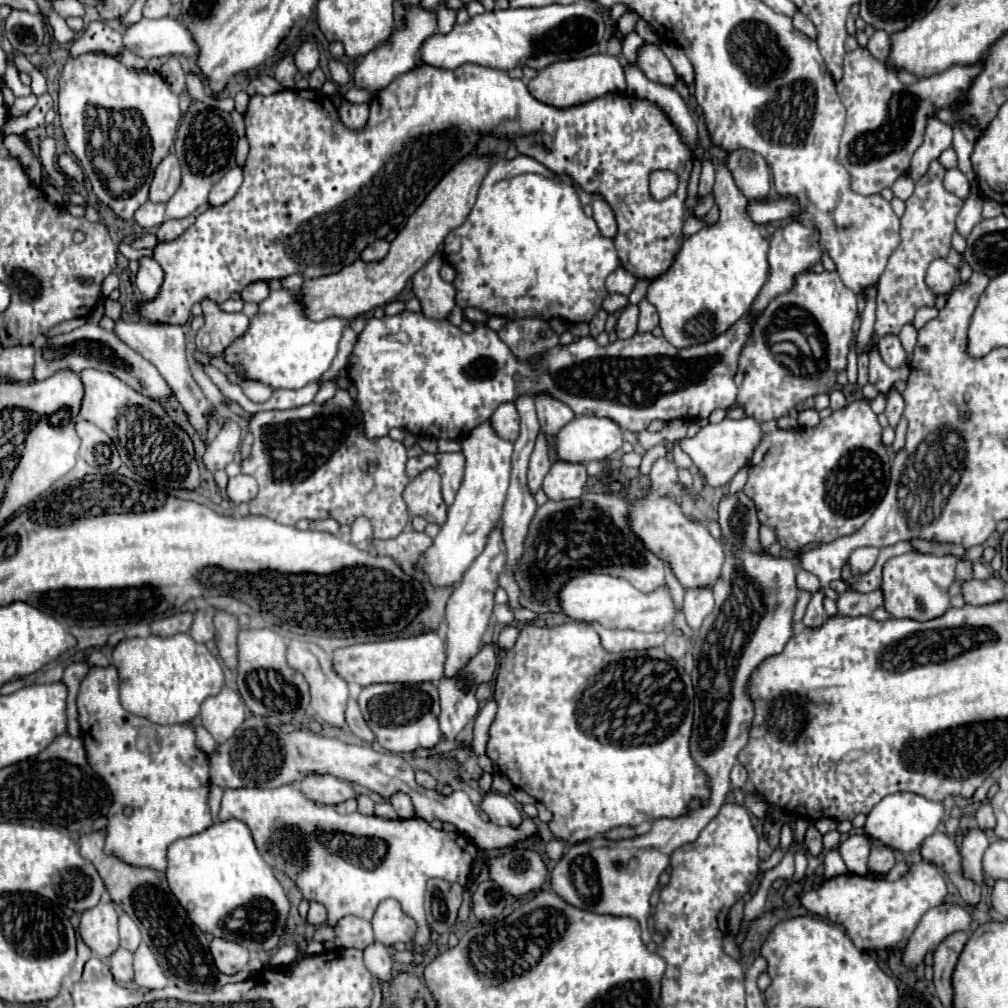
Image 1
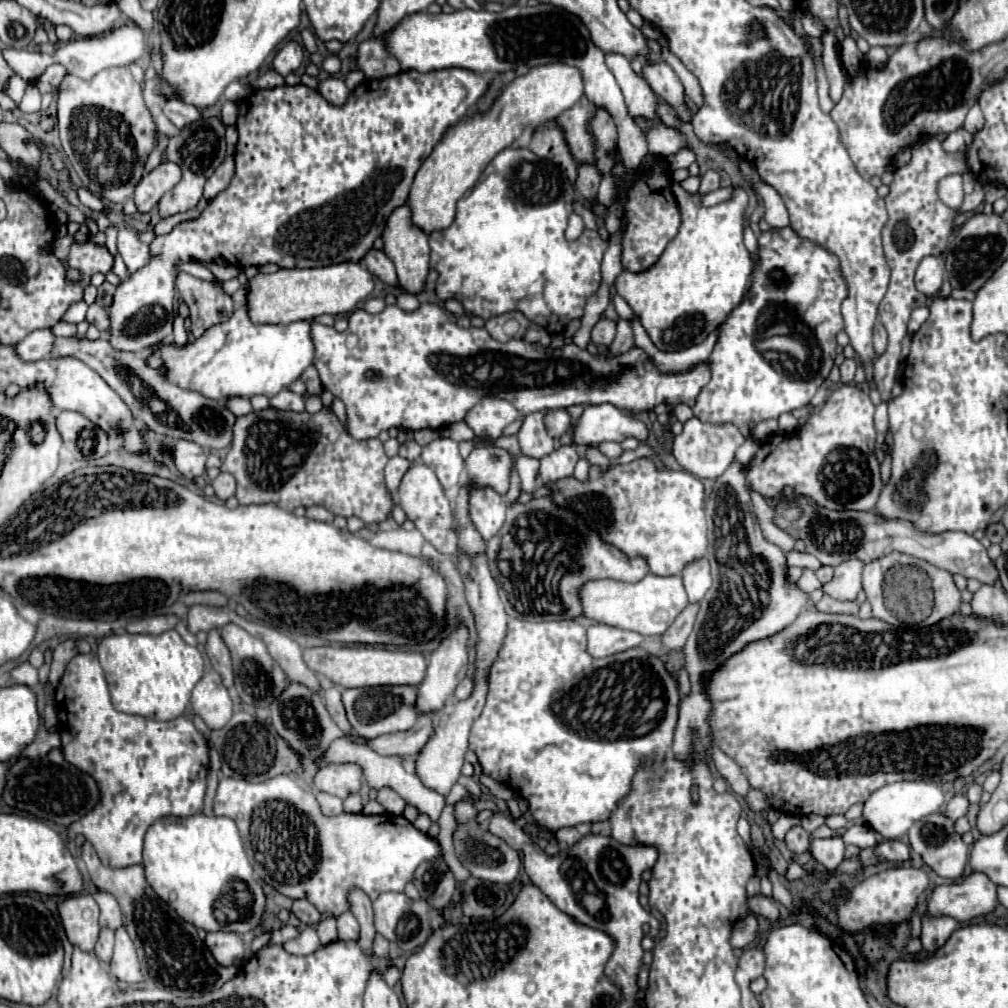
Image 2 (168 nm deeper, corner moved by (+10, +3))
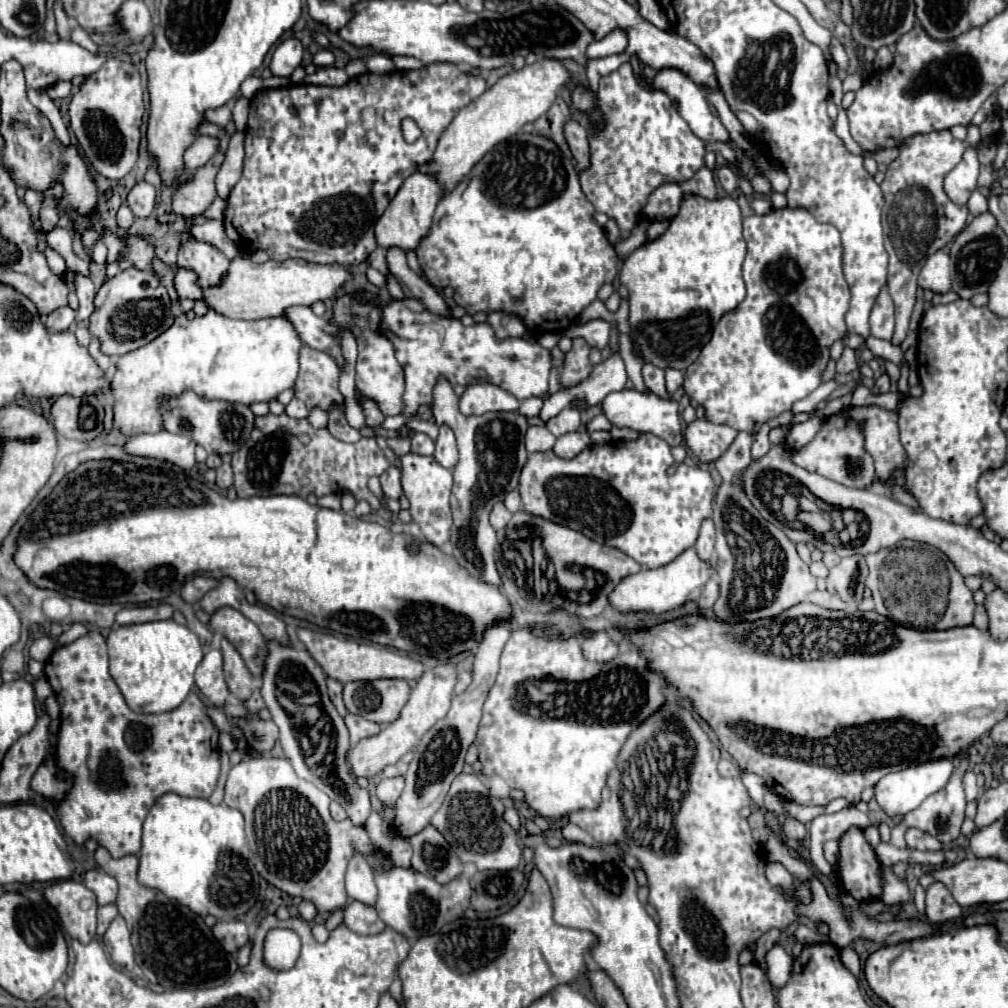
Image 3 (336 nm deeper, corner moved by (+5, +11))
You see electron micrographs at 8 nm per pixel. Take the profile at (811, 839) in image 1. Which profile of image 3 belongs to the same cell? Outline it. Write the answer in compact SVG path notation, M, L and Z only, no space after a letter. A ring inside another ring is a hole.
M785 819L785 823L783 823L783 833L785 833L785 837L789 837L789 839L797 839L797 841L803 841L805 839L805 835L807 835L807 827L803 825L803 823L799 823L799 821L795 821L795 819Z

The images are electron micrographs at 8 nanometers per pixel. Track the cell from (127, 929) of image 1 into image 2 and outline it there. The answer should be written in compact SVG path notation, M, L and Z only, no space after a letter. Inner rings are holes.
M96 891L94 899L98 901L98 907L100 907L100 925L110 929L122 927L122 911L114 895L106 891Z

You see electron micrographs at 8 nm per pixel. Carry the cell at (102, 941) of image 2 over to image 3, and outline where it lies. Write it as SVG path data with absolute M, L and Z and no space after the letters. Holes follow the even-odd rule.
M105 905L105 907L99 907L97 911L97 937L103 937L109 923L117 917L117 907L115 905Z

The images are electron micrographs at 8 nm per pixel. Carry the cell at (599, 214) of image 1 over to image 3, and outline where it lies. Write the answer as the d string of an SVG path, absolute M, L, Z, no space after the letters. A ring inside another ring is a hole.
M569 121L565 125L565 137L569 143L569 149L575 157L577 169L585 171L589 169L589 139L587 139L587 127L583 127L579 121Z

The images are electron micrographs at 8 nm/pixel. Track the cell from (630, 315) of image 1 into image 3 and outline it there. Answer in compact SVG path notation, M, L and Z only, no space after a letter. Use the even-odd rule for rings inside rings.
M595 319L595 321L589 321L585 325L571 325L567 331L565 331L567 337L583 337L591 347L599 347L603 349L607 343L609 343L609 337L611 337L611 325L603 319Z

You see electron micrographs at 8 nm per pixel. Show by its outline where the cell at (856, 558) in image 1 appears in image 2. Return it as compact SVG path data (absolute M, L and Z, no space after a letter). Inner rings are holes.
M848 559L834 569L834 577L822 585L822 591L838 601L854 601L862 589L862 567L858 559Z

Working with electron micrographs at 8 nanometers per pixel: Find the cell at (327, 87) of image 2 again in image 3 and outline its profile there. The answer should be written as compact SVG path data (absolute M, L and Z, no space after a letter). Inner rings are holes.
M321 67L313 75L307 75L303 83L313 83L313 85L327 85L327 87L341 87L349 81L347 73L339 67Z

